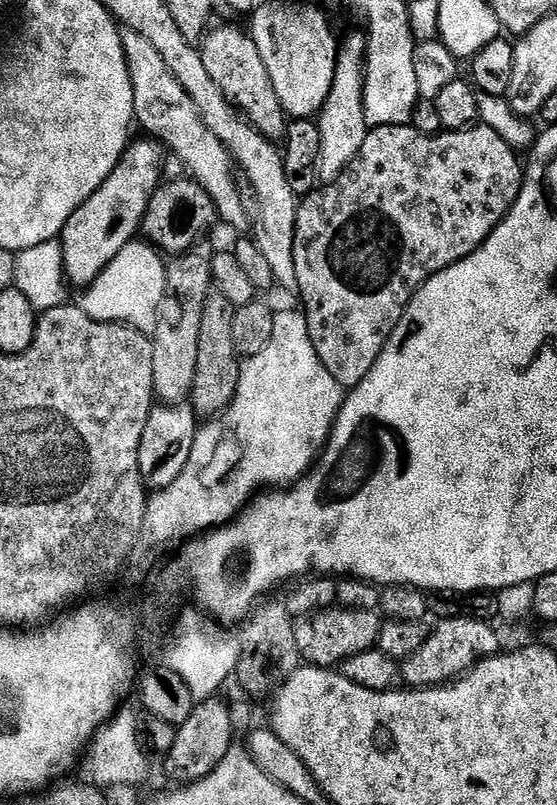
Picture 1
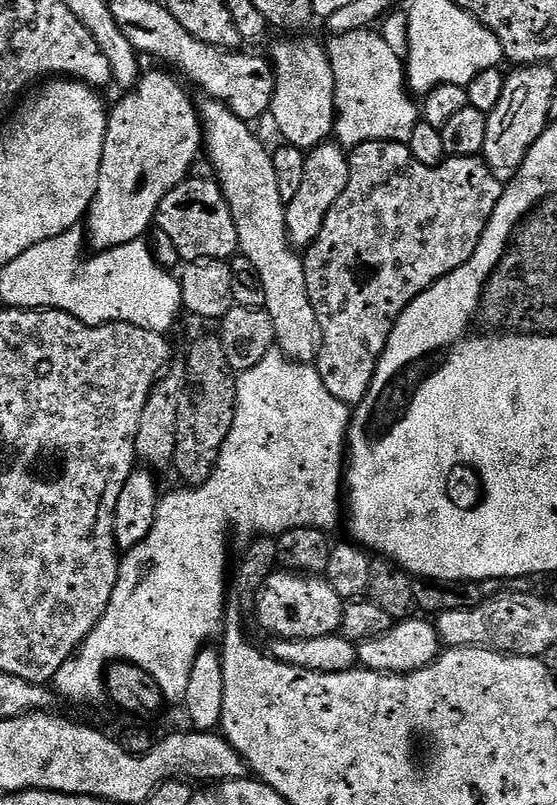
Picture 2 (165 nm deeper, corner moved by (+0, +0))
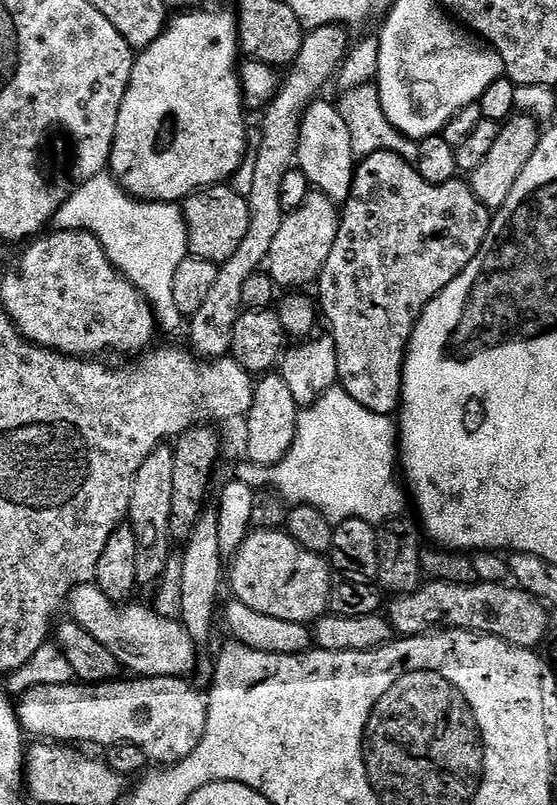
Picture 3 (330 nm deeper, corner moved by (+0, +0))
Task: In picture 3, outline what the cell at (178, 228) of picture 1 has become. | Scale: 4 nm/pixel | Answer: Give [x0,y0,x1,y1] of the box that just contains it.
[183,186,250,266]

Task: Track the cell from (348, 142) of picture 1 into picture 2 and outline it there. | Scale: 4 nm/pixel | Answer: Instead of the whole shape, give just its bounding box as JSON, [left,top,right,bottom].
[286,142,352,246]

